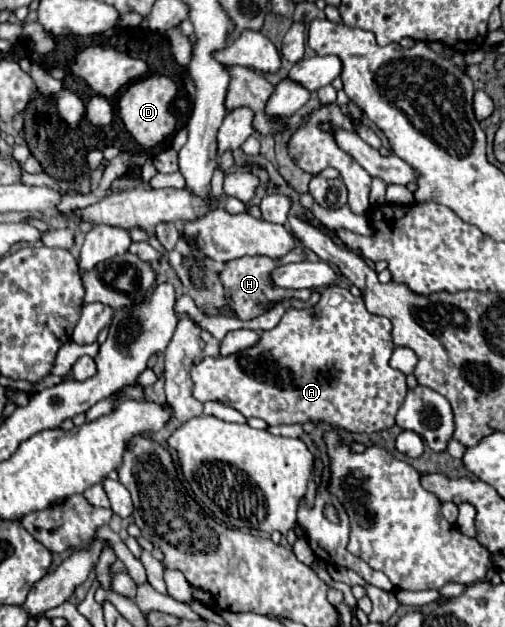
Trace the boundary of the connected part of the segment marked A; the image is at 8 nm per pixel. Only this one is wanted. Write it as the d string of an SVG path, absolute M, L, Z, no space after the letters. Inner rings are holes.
M329 286L325 288L321 300L311 306L311 308L289 308L283 318L279 320L279 324L271 330L265 330L259 334L259 342L253 348L245 348L245 352L237 352L231 356L217 356L217 358L203 358L199 364L195 364L191 368L191 378L195 382L195 390L193 396L199 402L207 402L207 400L215 400L227 406L237 408L243 416L247 418L261 418L265 420L269 426L279 426L279 424L305 424L305 422L315 422L315 424L329 424L341 432L357 432L357 434L373 434L373 432L381 432L381 430L389 430L395 426L395 416L397 410L401 408L405 394L407 394L407 376L403 372L397 372L395 368L389 366L389 356L393 354L393 338L391 338L391 320L385 316L377 316L371 314L365 308L363 298L353 296L347 288L339 288L339 286Z

